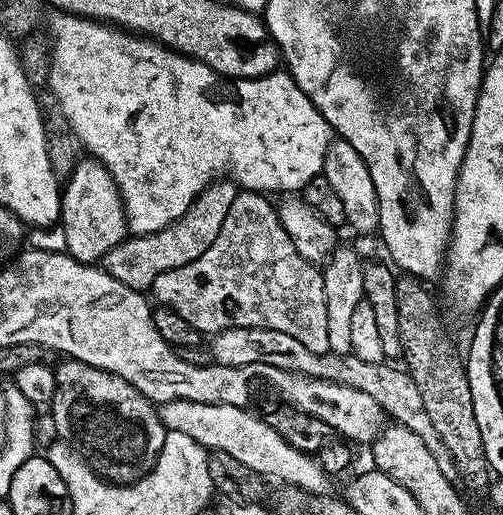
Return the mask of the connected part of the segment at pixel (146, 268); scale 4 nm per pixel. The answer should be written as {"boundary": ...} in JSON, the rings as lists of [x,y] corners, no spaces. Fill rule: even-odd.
{"boundary":[[[219,178],[210,182],[180,219],[162,228],[160,232],[127,236],[102,256],[101,268],[132,290],[138,292],[151,290],[157,275],[195,262],[208,251],[209,247],[212,247],[223,227],[224,219],[227,218],[228,208],[238,197],[239,192],[239,186],[229,178]]]}

